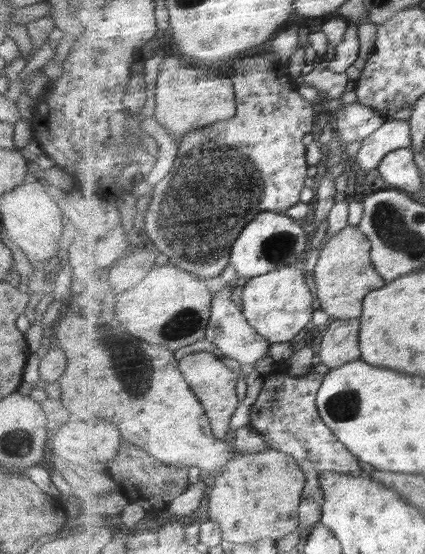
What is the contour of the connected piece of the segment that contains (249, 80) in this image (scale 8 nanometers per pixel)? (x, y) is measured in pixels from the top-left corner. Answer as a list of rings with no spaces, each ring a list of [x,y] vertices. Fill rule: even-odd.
[[[288,69],[272,70],[272,72],[262,72],[262,96],[260,96],[260,72],[250,72],[250,74],[238,74],[234,76],[234,84],[238,86],[238,116],[230,122],[218,122],[218,126],[206,126],[200,130],[194,130],[190,134],[184,136],[179,153],[175,160],[174,167],[170,173],[155,186],[154,196],[149,205],[148,212],[145,214],[145,230],[148,233],[155,246],[160,249],[166,256],[171,259],[171,262],[178,264],[180,268],[196,273],[203,278],[216,278],[220,276],[228,264],[231,264],[231,256],[234,246],[245,229],[259,214],[269,212],[284,213],[288,208],[296,206],[300,202],[300,194],[306,188],[306,178],[308,178],[308,148],[304,144],[304,136],[308,132],[312,132],[314,128],[314,106],[312,101],[306,100],[300,93],[299,82],[296,77],[288,76]]]

